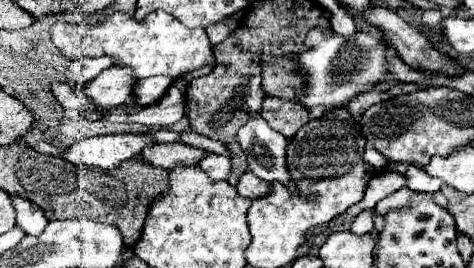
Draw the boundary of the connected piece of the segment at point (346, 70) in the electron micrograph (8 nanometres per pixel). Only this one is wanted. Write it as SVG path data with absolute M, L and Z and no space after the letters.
M309 31L305 37L305 45L309 47L307 51L299 53L299 63L301 63L301 71L307 77L307 95L301 101L301 105L315 109L315 107L335 107L341 103L347 103L349 99L353 99L359 93L371 91L375 85L385 81L385 75L389 71L385 71L385 59L381 59L381 43L373 43L373 39L369 39L369 35L361 35L355 33L353 37L343 37L337 33L329 33L329 31Z

